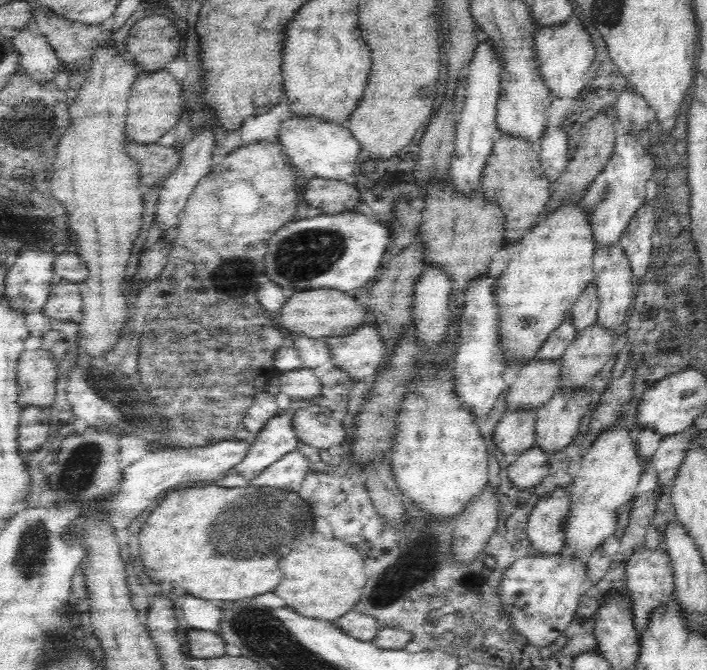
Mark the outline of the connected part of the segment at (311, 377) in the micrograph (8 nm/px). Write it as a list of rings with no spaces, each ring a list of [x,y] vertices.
[[[300,367],[278,376],[279,387],[294,403],[303,404],[308,398],[320,396],[321,384],[311,368]]]

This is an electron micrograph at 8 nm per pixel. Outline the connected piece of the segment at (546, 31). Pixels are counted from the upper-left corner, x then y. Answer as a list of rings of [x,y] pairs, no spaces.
[[[573,15],[567,21],[554,26],[539,28],[534,38],[534,51],[538,69],[551,96],[564,100],[566,97],[578,98],[588,82],[590,66],[594,60],[594,45],[580,19]]]

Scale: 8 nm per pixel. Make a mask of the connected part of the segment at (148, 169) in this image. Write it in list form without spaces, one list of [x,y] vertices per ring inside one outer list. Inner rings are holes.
[[[192,134],[187,135],[179,148],[159,146],[158,144],[142,145],[129,141],[124,142],[126,155],[138,163],[139,184],[145,188],[166,180],[176,170],[176,166],[179,166],[179,152],[182,152],[184,144],[190,138],[192,138]]]

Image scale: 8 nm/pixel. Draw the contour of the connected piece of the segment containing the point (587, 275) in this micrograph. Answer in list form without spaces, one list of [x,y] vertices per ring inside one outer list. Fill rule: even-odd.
[[[570,201],[552,210],[552,214],[540,217],[535,225],[524,236],[521,236],[518,246],[510,247],[510,262],[496,279],[495,284],[499,314],[497,333],[505,367],[517,364],[515,367],[520,369],[530,362],[551,332],[565,321],[580,293],[594,278],[593,254],[595,250],[587,214],[580,207],[580,202],[570,203]]]

